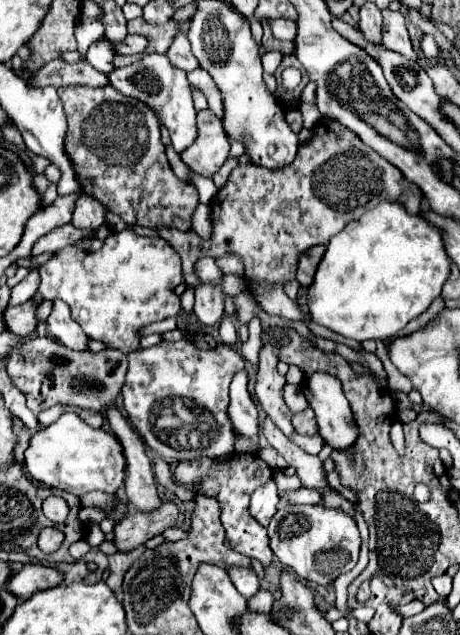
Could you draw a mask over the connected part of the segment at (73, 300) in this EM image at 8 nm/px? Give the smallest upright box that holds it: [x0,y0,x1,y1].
[37,231,183,353]

